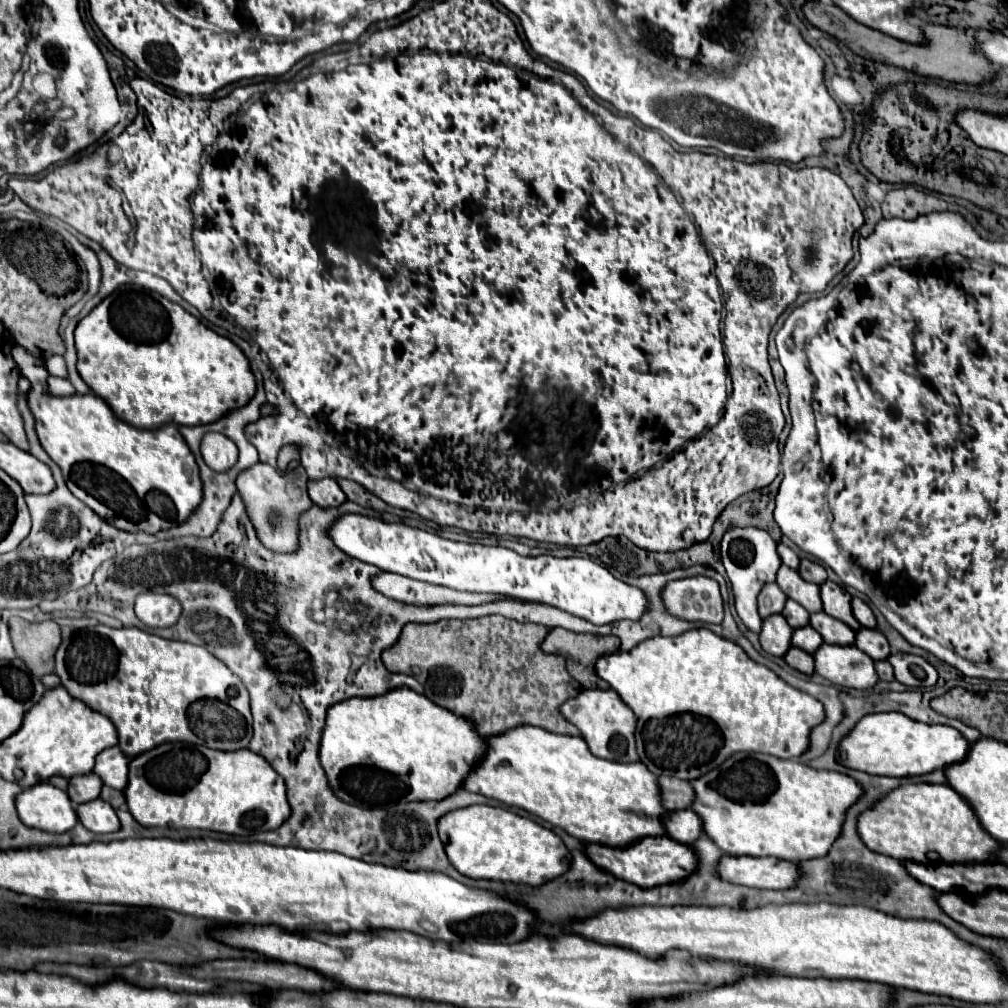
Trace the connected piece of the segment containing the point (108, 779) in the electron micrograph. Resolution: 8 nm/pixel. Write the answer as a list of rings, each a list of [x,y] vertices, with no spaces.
[[[113,747],[97,755],[97,765],[93,773],[97,773],[105,785],[113,789],[125,789],[127,771],[129,771],[127,767],[129,767],[129,757],[125,757],[119,747]]]

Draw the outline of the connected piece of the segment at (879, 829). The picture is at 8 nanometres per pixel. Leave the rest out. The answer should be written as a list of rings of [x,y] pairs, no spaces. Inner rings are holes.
[[[913,783],[891,791],[859,817],[859,833],[865,845],[875,853],[923,865],[933,865],[935,857],[939,857],[939,863],[987,863],[995,861],[995,853],[1003,847],[981,827],[965,797],[949,785],[929,783]]]

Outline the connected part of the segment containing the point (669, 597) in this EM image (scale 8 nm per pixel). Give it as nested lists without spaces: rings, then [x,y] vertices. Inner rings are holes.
[[[697,575],[671,581],[663,589],[663,601],[669,613],[673,613],[675,617],[705,623],[723,621],[723,599],[719,583],[715,579]]]

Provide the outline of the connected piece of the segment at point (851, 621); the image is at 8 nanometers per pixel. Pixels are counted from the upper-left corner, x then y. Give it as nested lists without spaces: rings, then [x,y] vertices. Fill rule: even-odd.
[[[825,581],[821,585],[821,599],[823,599],[823,611],[845,625],[849,625],[853,631],[859,631],[859,621],[851,613],[851,595],[839,587],[833,581]]]

